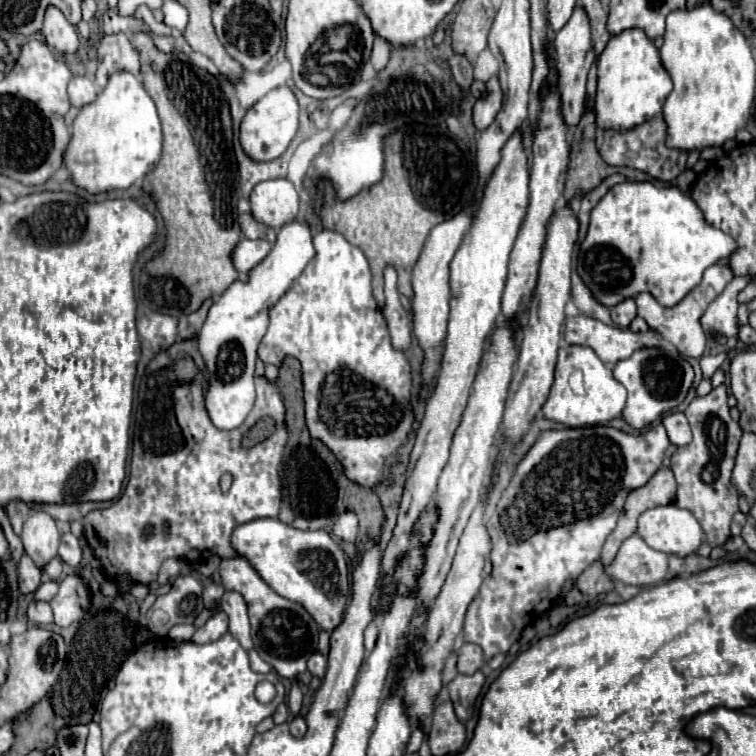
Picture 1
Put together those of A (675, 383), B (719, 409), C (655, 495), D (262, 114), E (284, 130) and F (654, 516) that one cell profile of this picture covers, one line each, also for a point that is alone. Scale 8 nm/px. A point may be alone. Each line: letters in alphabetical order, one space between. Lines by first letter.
A
B
C
D E
F

